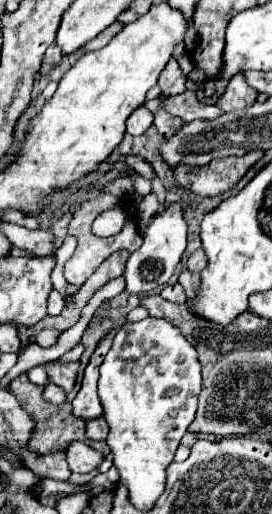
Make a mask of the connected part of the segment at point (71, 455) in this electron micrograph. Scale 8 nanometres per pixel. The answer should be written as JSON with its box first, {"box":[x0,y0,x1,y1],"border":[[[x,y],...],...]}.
{"box":[67,441,103,473],"border":[[[73,441],[69,447],[67,447],[67,463],[69,463],[69,469],[71,471],[77,471],[77,473],[89,473],[93,469],[97,469],[103,461],[103,455],[95,449],[91,449],[89,445],[81,443],[81,441]]]}

